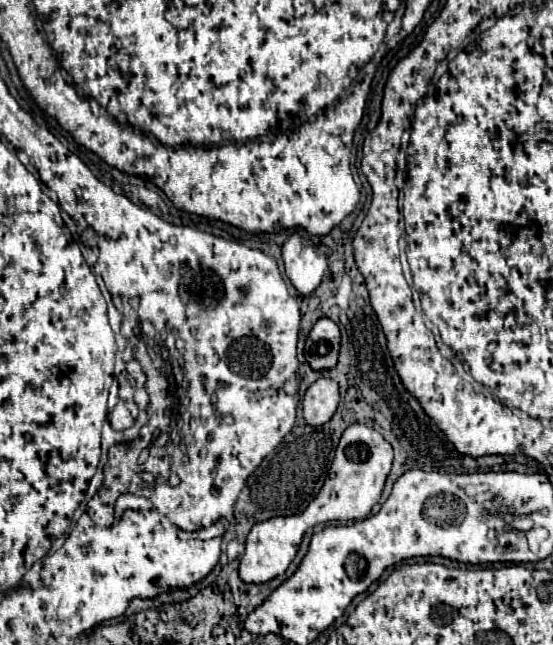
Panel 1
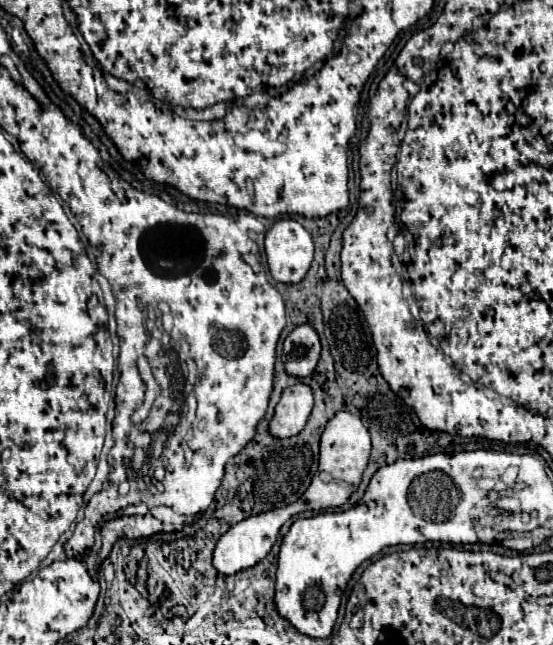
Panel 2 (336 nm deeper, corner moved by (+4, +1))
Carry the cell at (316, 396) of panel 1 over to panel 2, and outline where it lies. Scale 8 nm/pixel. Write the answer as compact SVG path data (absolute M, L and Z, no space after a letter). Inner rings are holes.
M296 383L282 391L282 397L274 409L274 417L268 423L268 431L272 437L288 439L298 435L312 411L312 389L304 383Z

